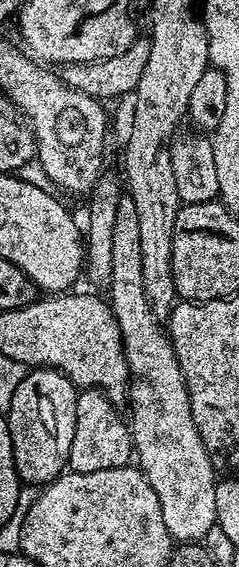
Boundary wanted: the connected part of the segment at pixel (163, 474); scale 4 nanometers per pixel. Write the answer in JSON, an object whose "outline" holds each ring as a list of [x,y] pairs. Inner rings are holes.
{"outline":[[[125,208],[119,210],[115,220],[112,265],[107,298],[119,324],[125,359],[129,365],[127,404],[133,408],[131,429],[135,458],[139,469],[145,473],[151,488],[155,488],[155,494],[159,496],[163,522],[167,524],[169,535],[178,543],[195,542],[204,539],[209,529],[217,525],[215,490],[219,475],[199,436],[199,428],[195,428],[189,389],[173,341],[162,319],[153,311],[143,288],[139,228],[134,215]]]}

